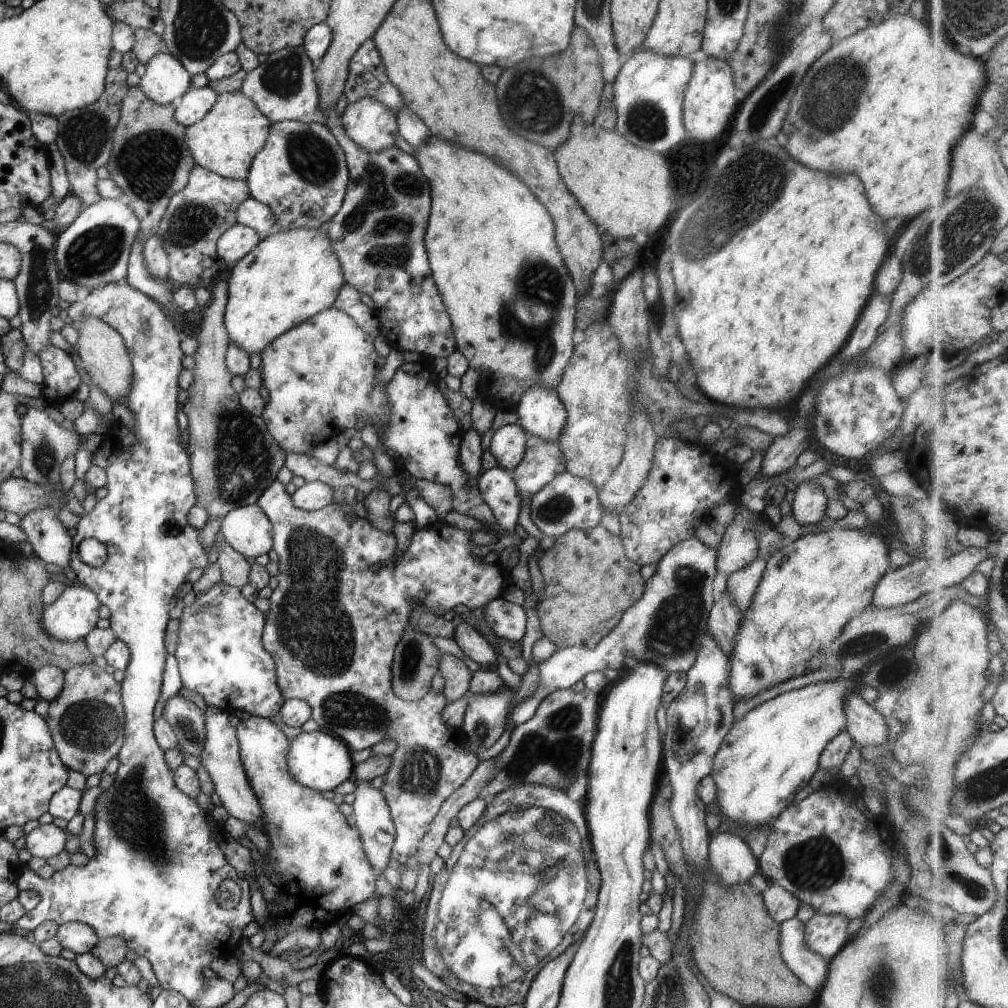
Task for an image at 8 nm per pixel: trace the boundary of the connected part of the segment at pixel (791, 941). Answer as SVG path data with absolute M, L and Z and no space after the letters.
M796 917L784 920L779 926L783 962L805 986L818 992L827 978L830 959L807 948L803 940L804 923Z

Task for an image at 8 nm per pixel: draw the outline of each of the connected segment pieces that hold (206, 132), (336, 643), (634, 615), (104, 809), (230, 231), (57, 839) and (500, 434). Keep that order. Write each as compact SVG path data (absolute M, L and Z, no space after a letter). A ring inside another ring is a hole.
M239 90L221 92L201 120L185 127L183 140L195 165L223 178L246 180L251 159L265 144L269 125L251 98Z
M275 479L265 490L263 494L255 502L257 506L265 513L271 522L272 534L272 550L275 552L278 562L278 572L276 579L278 580L276 588L269 594L269 608L264 615L264 625L261 635L261 644L263 648L271 655L275 665L275 674L279 692L281 692L284 699L301 699L304 700L311 708L311 720L317 724L319 730L324 733L331 734L331 736L338 737L349 751L360 750L373 746L382 740L395 740L395 752L389 755L391 758L391 766L389 770L385 770L383 775L383 784L379 788L379 792L383 794L385 802L389 808L389 814L394 826L393 844L390 850L390 858L397 860L401 866L405 865L408 856L413 856L419 840L423 838L423 834L427 834L428 826L431 820L435 818L435 814L439 812L439 807L443 804L443 800L453 792L458 786L461 786L471 774L479 761L477 756L471 752L465 752L464 740L459 736L458 729L447 726L441 718L441 710L447 704L447 700L442 694L437 694L429 689L423 698L419 698L417 702L404 701L397 698L393 694L391 686L391 663L394 655L395 645L401 640L401 634L408 628L409 610L415 606L423 606L429 614L433 616L442 617L442 615L451 610L456 604L467 606L468 609L475 609L483 607L489 600L499 597L502 593L503 586L506 581L506 571L498 562L493 564L485 563L478 556L473 556L472 551L475 544L469 540L471 532L465 529L455 528L445 522L437 521L429 525L427 528L415 528L411 535L411 542L409 546L403 550L403 554L397 554L395 548L395 537L390 533L384 533L371 526L365 518L349 516L345 514L337 504L331 502L327 506L323 506L315 511L302 511L293 506L291 497L285 492L284 485ZM378 562L380 569L373 572L369 566Z
M694 536L677 542L663 555L659 562L655 563L653 576L648 578L644 584L643 594L641 598L632 604L621 616L621 620L595 645L595 648L581 648L581 646L568 646L557 649L551 656L537 664L539 670L539 682L537 688L533 690L533 694L525 700L521 700L519 704L515 704L506 718L506 728L512 730L517 724L525 722L537 708L537 705L547 694L557 689L569 689L569 687L582 679L585 674L593 671L602 671L605 668L613 670L619 668L627 668L629 665L635 665L636 662L651 662L657 664L665 670L665 672L687 672L693 662L695 655L699 652L701 643L705 641L706 620L709 609L715 602L713 600L713 578L715 576L715 556L717 556L715 548L709 548L702 544Z
M123 280L91 289L68 308L71 314L80 312L78 318L99 318L114 328L123 338L131 360L131 388L124 404L133 416L133 426L127 428L118 421L111 424L102 434L99 448L90 456L91 465L99 466L106 474L107 493L96 501L91 512L81 515L74 526L76 531L71 537L72 552L68 564L75 578L95 594L100 604L107 606L111 632L130 652L120 683L124 739L116 756L119 766L114 773L113 784L99 792L93 806L92 841L95 854L83 866L65 866L43 882L35 877L34 871L25 867L22 876L15 882L18 890L33 890L41 900L35 908L13 922L10 930L21 928L32 931L43 921L53 921L57 927L67 921L77 921L92 928L99 939L109 936L123 938L127 950L147 958L162 989L178 992L189 1002L196 1000L200 1005L204 1002L202 997L207 985L201 970L208 968L213 958L233 957L236 954L236 942L243 937L241 930L253 918L248 880L225 862L217 840L210 836L213 820L209 813L201 810L194 798L185 796L175 786L172 771L163 758L164 750L157 744L152 731L153 708L161 690L167 655L164 638L170 619L167 604L176 597L178 586L185 582L185 576L191 568L204 569L207 566L207 555L197 538L199 530L191 527L186 518L196 498L189 455L180 442L177 425L177 395L181 389L178 376L183 370L183 353L179 348L181 336L174 322L167 317L162 303L131 288ZM87 537L103 542L107 550L107 558L101 566L92 567L78 559L78 544Z
M235 222L217 239L217 256L227 263L235 264L240 258L243 258L260 239L260 236L255 230Z
M53 823L38 825L25 835L25 850L37 858L51 858L65 846L65 831Z
M517 422L497 427L490 440L489 452L496 466L511 471L525 454L526 433Z

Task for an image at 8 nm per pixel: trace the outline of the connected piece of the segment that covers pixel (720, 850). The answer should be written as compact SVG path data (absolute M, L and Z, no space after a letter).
M733 831L710 833L708 864L719 878L721 886L741 884L759 870L757 859L751 854L745 841Z

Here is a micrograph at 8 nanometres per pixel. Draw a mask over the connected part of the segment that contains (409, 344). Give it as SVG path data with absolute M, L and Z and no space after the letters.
M335 104L327 108L324 115L324 124L341 146L348 168L349 180L341 208L330 218L331 224L326 231L327 238L331 240L331 248L339 260L344 282L355 288L368 301L379 320L380 334L390 348L403 352L415 350L422 356L427 355L434 359L449 356L456 349L453 329L445 304L431 276L423 242L430 213L429 181L421 174L412 155L395 146L379 152L361 150L345 136L340 117L335 116Z

